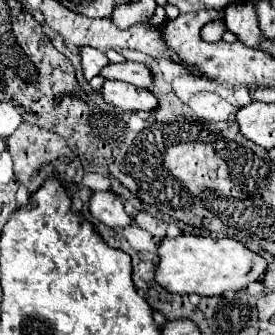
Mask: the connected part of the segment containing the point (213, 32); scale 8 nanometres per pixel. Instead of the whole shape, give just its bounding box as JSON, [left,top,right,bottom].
[202,19,228,41]

